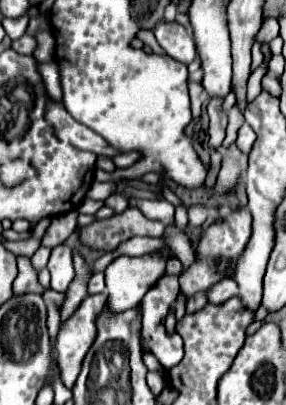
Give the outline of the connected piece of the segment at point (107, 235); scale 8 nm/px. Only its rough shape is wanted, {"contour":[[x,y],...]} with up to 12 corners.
{"contour":[[136,206],[78,228],[84,246],[114,252],[134,236],[160,238],[164,222]]}

